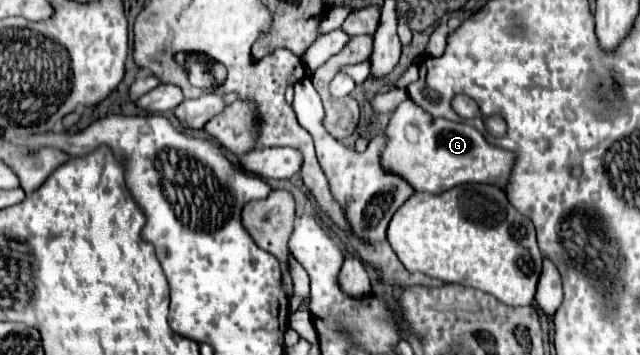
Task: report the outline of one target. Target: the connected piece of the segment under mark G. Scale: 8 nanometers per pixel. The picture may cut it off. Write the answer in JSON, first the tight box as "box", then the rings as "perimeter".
{"box":[381,100,513,194],"perimeter":[[[405,100],[397,106],[383,134],[387,138],[385,150],[381,152],[383,170],[405,178],[405,182],[409,182],[409,186],[413,186],[417,192],[441,194],[443,190],[467,182],[487,182],[501,186],[509,178],[513,166],[513,154],[487,144],[481,132],[473,126],[445,118],[433,118],[411,100]]]}

